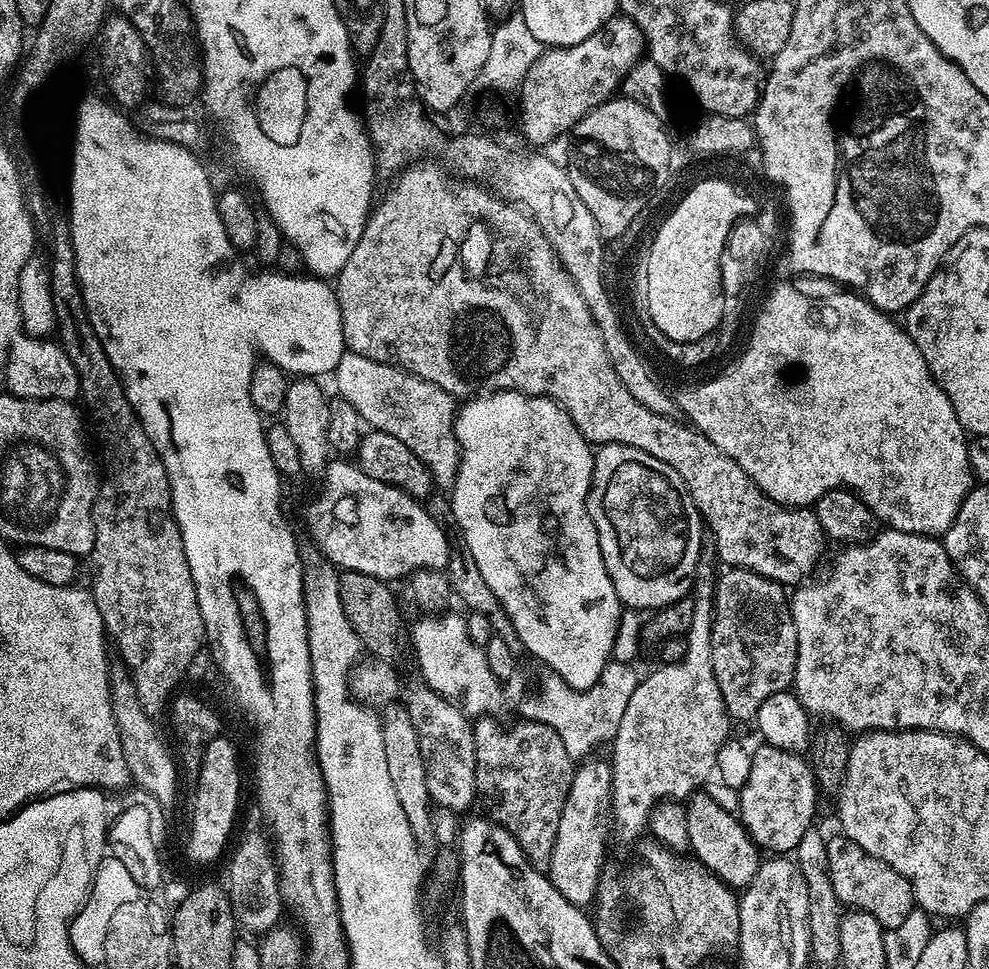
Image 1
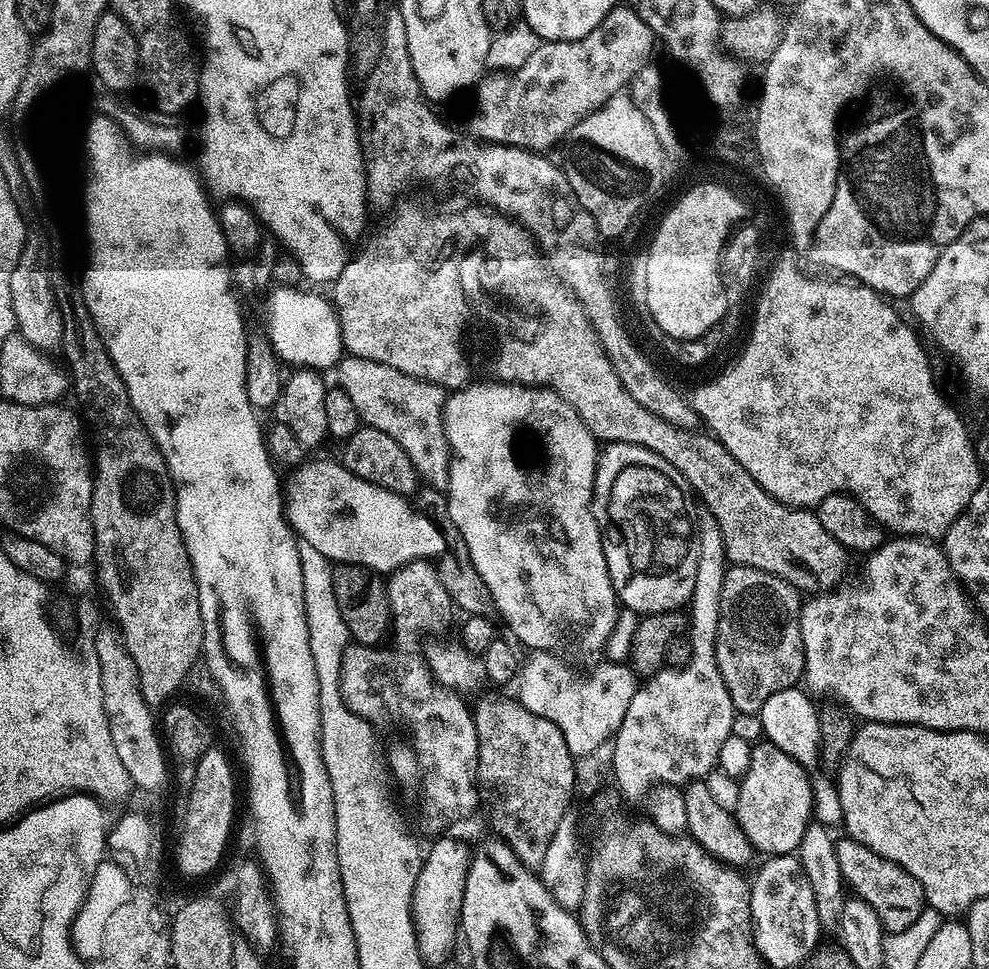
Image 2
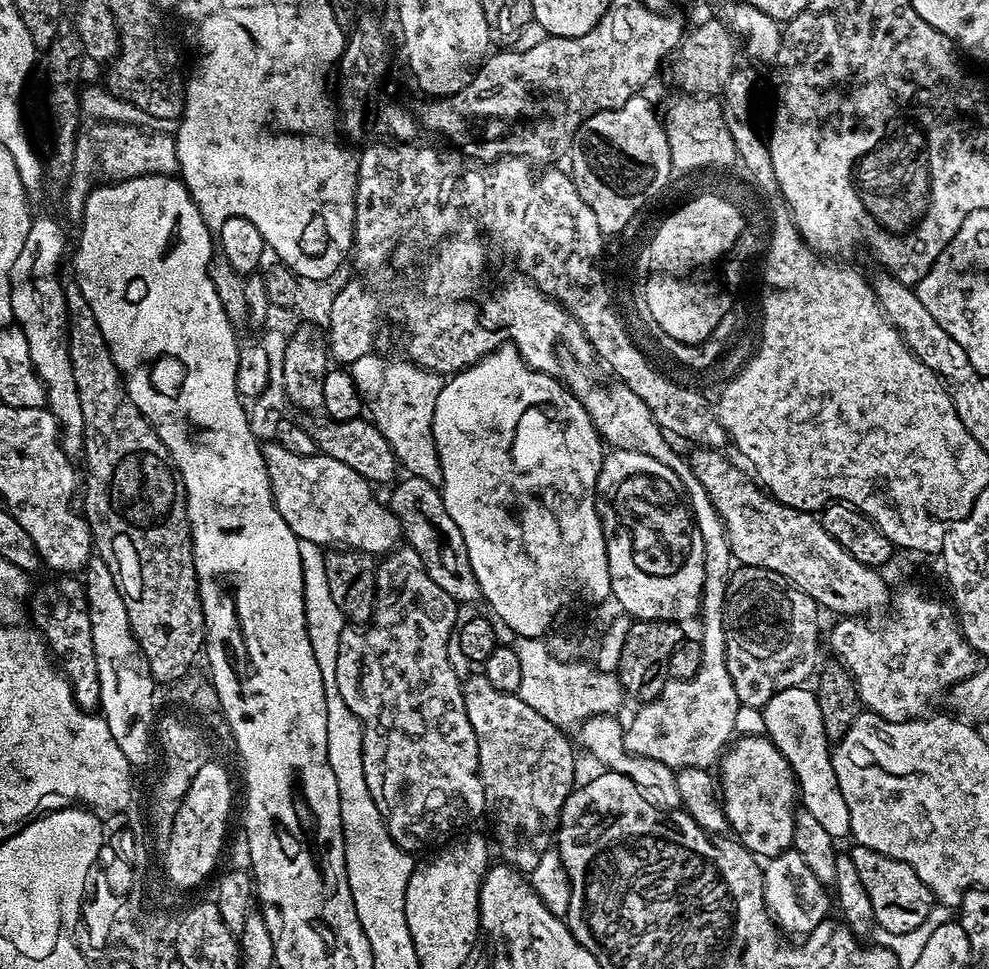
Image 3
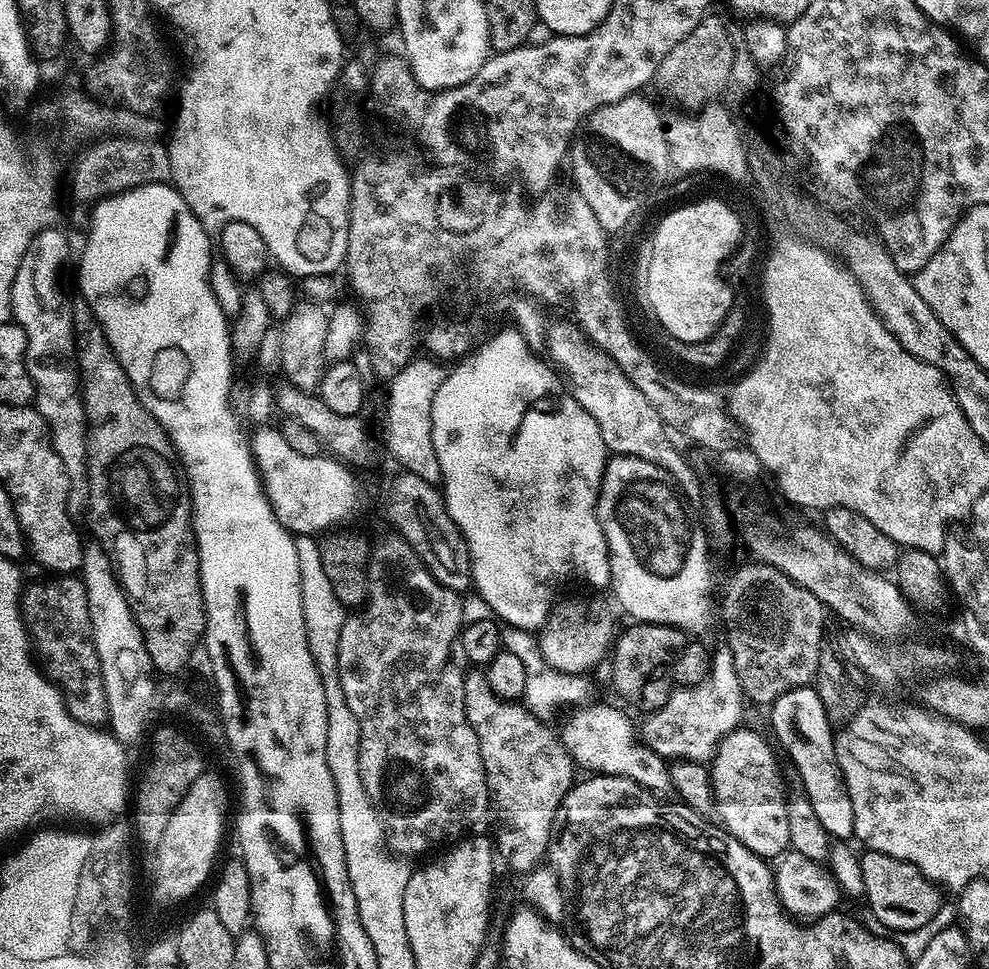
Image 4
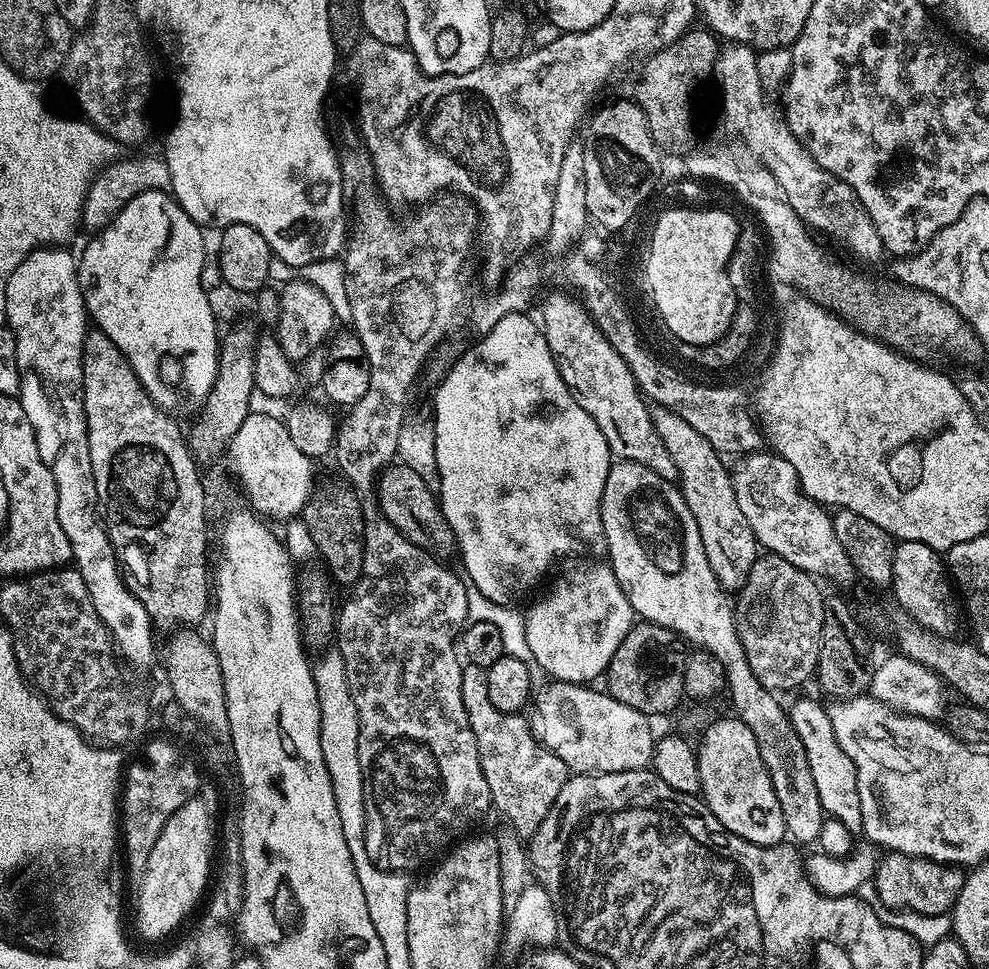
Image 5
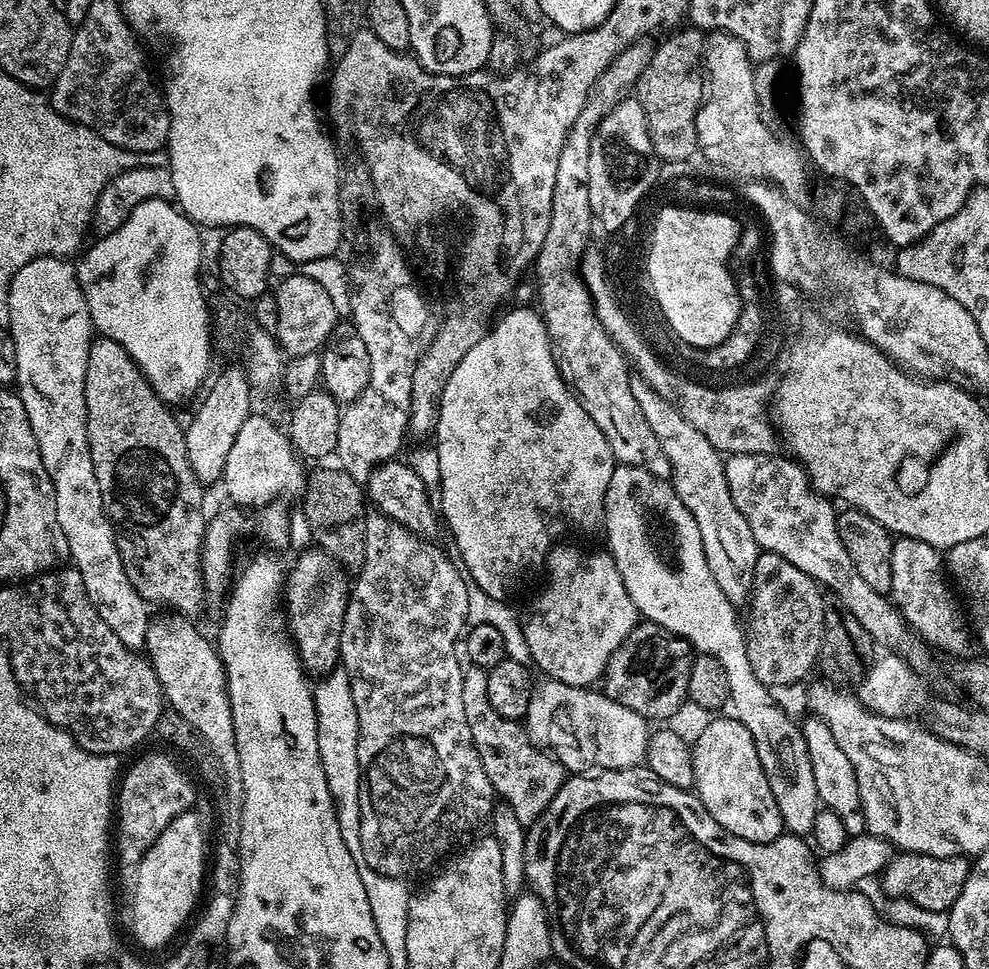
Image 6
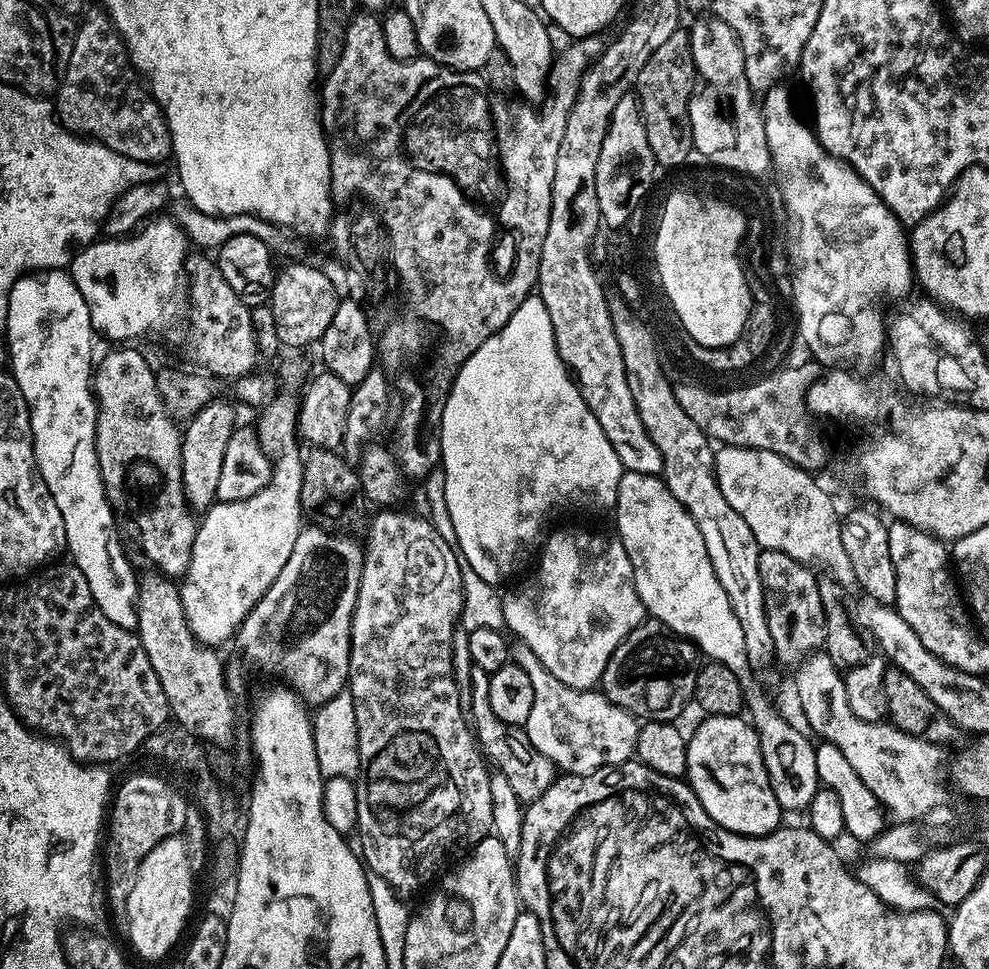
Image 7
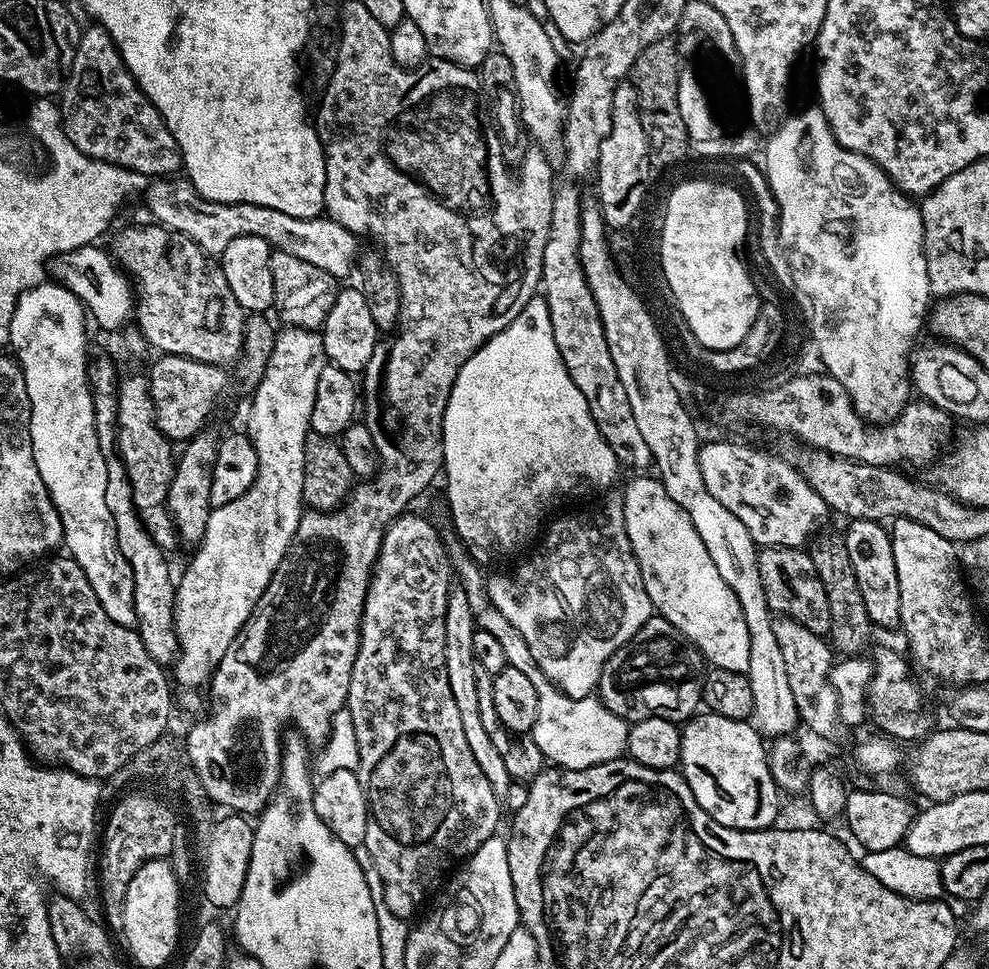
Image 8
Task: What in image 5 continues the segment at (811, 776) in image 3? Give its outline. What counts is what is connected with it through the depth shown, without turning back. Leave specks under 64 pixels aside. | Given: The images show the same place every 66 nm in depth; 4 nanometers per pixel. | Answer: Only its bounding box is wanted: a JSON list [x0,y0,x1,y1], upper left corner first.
[787,700,863,834]

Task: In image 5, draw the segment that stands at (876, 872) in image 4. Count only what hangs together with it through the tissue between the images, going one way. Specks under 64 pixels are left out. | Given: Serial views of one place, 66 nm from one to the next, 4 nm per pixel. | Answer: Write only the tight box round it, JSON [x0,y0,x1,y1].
[874,852,965,917]

